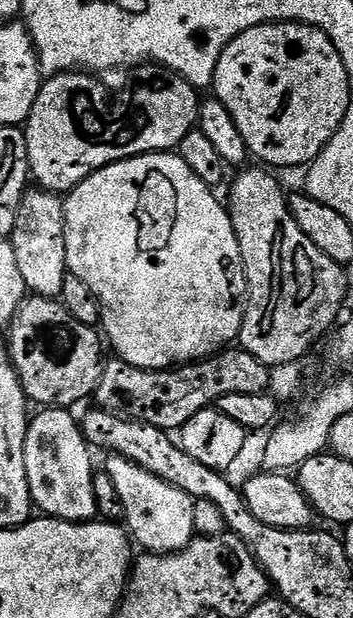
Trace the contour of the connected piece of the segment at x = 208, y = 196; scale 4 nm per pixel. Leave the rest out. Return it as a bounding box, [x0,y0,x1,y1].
[64,153,248,371]

